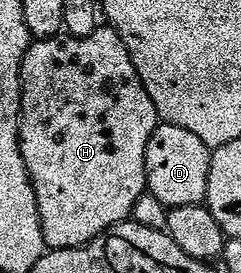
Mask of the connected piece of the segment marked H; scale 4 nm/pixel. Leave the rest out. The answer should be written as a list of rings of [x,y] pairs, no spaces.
[[[109,25],[99,26],[91,36],[83,39],[71,37],[55,37],[53,39],[39,39],[31,42],[22,62],[22,156],[30,174],[30,180],[36,193],[36,201],[40,209],[40,221],[47,248],[55,251],[83,247],[91,243],[97,235],[103,235],[110,227],[117,223],[125,223],[134,214],[136,201],[147,194],[146,185],[146,150],[152,133],[160,125],[156,105],[152,105],[152,97],[144,89],[140,77],[136,73],[136,65],[132,65],[132,57],[114,28]]]

